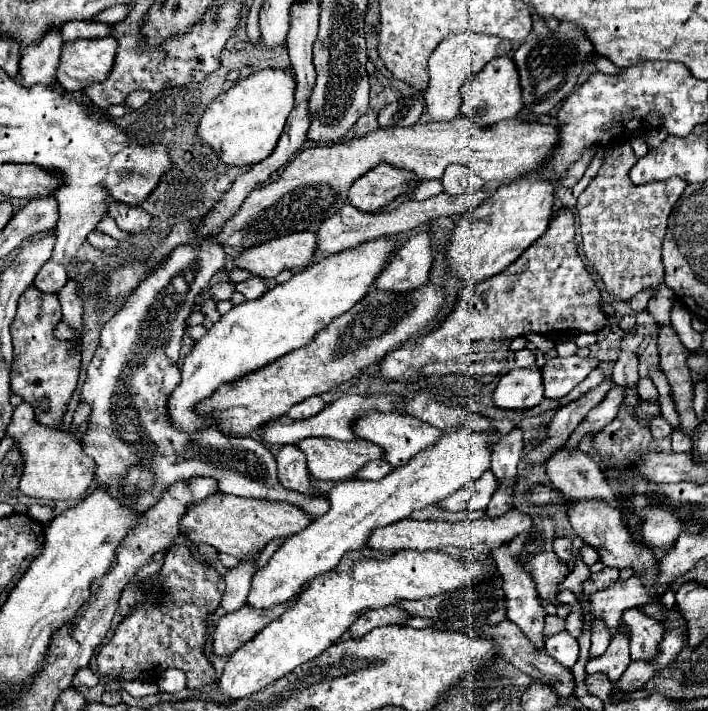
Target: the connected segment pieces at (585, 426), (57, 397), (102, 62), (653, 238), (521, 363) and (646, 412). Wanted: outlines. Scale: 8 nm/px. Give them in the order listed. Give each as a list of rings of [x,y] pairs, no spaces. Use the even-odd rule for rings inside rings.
[[[613,385],[613,387],[609,389],[609,393],[605,395],[605,399],[603,399],[597,407],[593,407],[593,409],[587,413],[585,421],[583,421],[583,423],[575,429],[575,433],[567,439],[565,447],[575,449],[585,433],[595,433],[595,431],[603,429],[605,425],[609,425],[609,423],[615,419],[617,411],[619,411],[621,399],[623,399],[623,391],[621,391],[621,387]]]
[[[33,285],[21,295],[17,315],[11,323],[11,337],[13,337],[13,371],[11,371],[11,389],[15,395],[21,395],[27,403],[37,409],[37,417],[43,425],[53,427],[65,413],[67,401],[75,391],[79,365],[81,365],[81,349],[73,341],[55,339],[53,329],[61,321],[61,303],[57,293],[43,293]],[[49,397],[49,411],[39,411],[39,399]]]
[[[113,37],[65,41],[57,81],[65,91],[81,91],[91,79],[101,81],[115,63],[117,43]]]
[[[629,143],[609,147],[603,155],[601,169],[577,199],[585,257],[601,275],[605,289],[617,299],[631,299],[641,289],[657,289],[663,283],[661,243],[669,213],[687,185],[677,177],[635,185],[629,179],[629,169],[635,163],[637,157]]]
[[[521,349],[515,353],[515,365],[517,367],[531,367],[531,365],[535,365],[535,355],[529,349]]]
[[[641,401],[637,409],[637,419],[651,421],[655,415],[659,415],[659,403],[657,401]]]

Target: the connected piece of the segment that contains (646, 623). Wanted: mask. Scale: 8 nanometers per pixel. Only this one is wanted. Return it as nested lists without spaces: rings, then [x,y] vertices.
[[[639,609],[625,611],[623,621],[631,627],[631,659],[651,661],[653,657],[657,657],[659,643],[665,635],[665,627]]]

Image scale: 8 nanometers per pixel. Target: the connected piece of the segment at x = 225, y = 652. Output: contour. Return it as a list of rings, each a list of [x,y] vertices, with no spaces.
[[[289,601],[265,611],[257,611],[253,607],[241,607],[239,611],[225,613],[217,621],[215,631],[211,635],[211,651],[217,657],[229,657],[247,641],[251,641],[265,625],[269,625],[269,621],[277,619],[285,609],[289,609],[289,605],[293,603],[295,601]]]

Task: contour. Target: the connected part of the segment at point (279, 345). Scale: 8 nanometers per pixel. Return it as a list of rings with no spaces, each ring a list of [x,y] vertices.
[[[377,237],[371,239],[367,243],[361,243],[359,247],[351,247],[339,253],[333,253],[317,263],[311,263],[307,269],[295,273],[287,283],[283,285],[275,285],[273,289],[269,289],[263,297],[253,299],[253,301],[245,301],[243,305],[235,305],[231,307],[207,333],[201,341],[195,343],[193,351],[185,357],[183,367],[181,367],[181,385],[177,385],[177,391],[173,391],[171,399],[169,399],[169,417],[173,419],[173,425],[183,429],[183,431],[199,431],[203,427],[211,427],[213,423],[203,421],[195,411],[193,405],[201,399],[205,399],[207,395],[213,395],[213,391],[227,381],[239,379],[241,375],[255,371],[257,367],[263,367],[265,363],[271,363],[273,359],[279,359],[281,355],[301,349],[305,347],[305,343],[309,343],[313,339],[313,335],[321,329],[325,329],[335,317],[347,313],[349,309],[353,309],[369,291],[369,287],[373,285],[373,281],[379,277],[379,273],[385,269],[385,265],[389,263],[389,259],[395,255],[395,251],[399,249],[399,239],[393,237]]]

